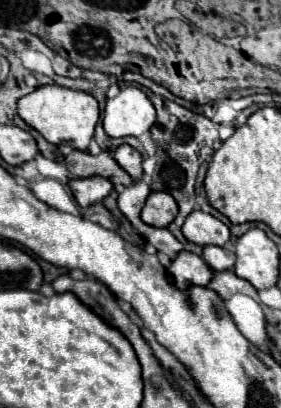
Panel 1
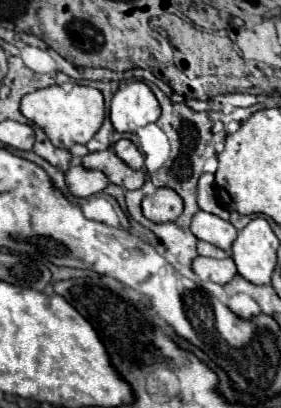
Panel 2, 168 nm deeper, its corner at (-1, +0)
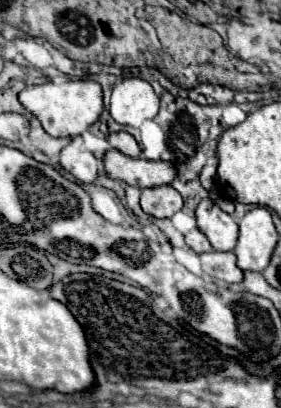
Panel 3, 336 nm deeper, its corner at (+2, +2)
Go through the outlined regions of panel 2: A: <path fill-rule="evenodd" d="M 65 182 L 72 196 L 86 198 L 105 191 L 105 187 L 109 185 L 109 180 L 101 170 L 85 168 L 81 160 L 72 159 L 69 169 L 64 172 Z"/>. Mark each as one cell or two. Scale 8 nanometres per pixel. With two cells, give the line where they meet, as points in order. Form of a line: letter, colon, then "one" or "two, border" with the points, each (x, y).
A: one

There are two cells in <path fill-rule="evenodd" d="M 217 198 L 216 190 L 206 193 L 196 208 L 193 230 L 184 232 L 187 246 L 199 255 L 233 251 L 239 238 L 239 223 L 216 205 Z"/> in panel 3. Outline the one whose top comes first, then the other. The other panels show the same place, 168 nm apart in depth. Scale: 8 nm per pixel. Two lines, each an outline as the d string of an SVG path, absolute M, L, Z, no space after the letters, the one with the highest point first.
M216 190L206 193L196 208L194 224L208 238L214 251L233 251L239 238L239 223L216 205L217 198Z
M194 225L190 228L193 228L193 230L190 230L190 232L186 230L186 232L184 232L187 246L190 246L190 248L199 255L214 251L214 247L212 247L208 238L206 238L205 234L202 233L197 226Z

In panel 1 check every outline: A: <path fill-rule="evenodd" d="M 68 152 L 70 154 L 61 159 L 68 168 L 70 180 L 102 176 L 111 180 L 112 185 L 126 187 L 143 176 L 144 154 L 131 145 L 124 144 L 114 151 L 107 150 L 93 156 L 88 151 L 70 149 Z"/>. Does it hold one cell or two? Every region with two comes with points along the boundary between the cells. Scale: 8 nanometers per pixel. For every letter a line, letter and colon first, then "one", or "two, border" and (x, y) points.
A: two, border (110, 151), (113, 159), (133, 181)

